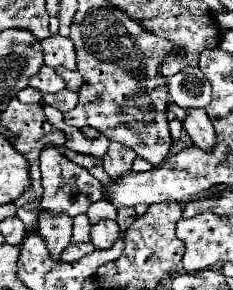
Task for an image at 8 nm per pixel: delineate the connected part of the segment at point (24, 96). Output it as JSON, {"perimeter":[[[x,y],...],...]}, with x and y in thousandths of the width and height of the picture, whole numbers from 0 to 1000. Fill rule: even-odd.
{"perimeter":[[[129,297],[103,303],[73,324],[73,338],[107,359],[167,355],[172,341],[180,341],[180,331],[185,328],[176,317],[133,303]]]}

